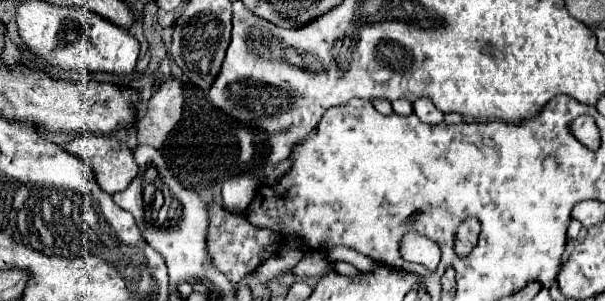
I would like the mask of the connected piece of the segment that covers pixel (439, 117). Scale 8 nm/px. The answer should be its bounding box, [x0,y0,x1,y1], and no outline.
[413,99,443,123]

